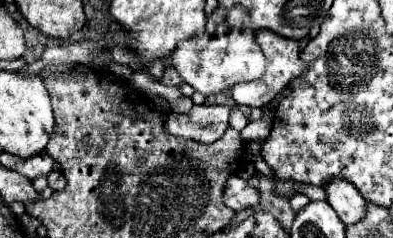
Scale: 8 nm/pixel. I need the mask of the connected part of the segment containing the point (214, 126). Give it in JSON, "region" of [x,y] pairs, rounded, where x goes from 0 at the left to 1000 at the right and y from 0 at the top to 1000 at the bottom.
{"region":[[[494,441],[483,475],[427,475],[417,492],[417,542],[448,576],[473,576],[514,601],[555,592],[580,542],[585,450],[570,441]]]}

